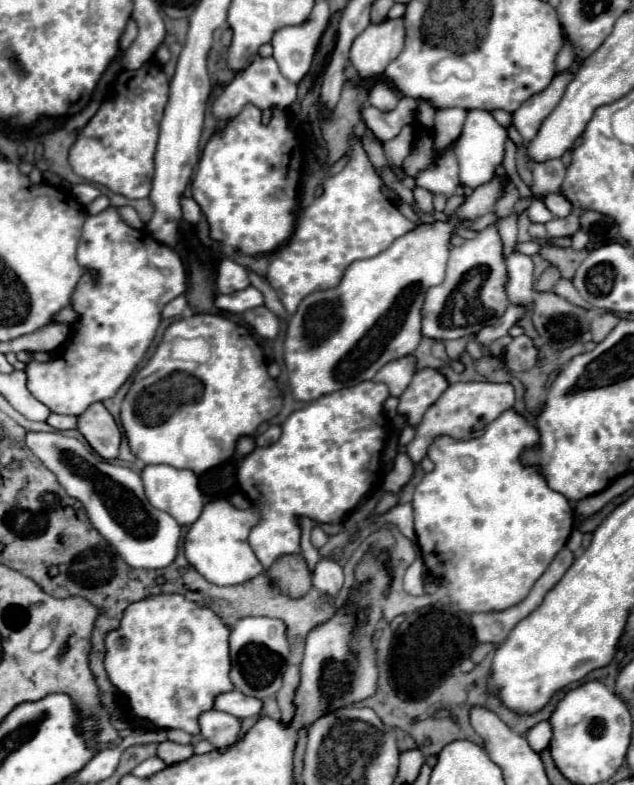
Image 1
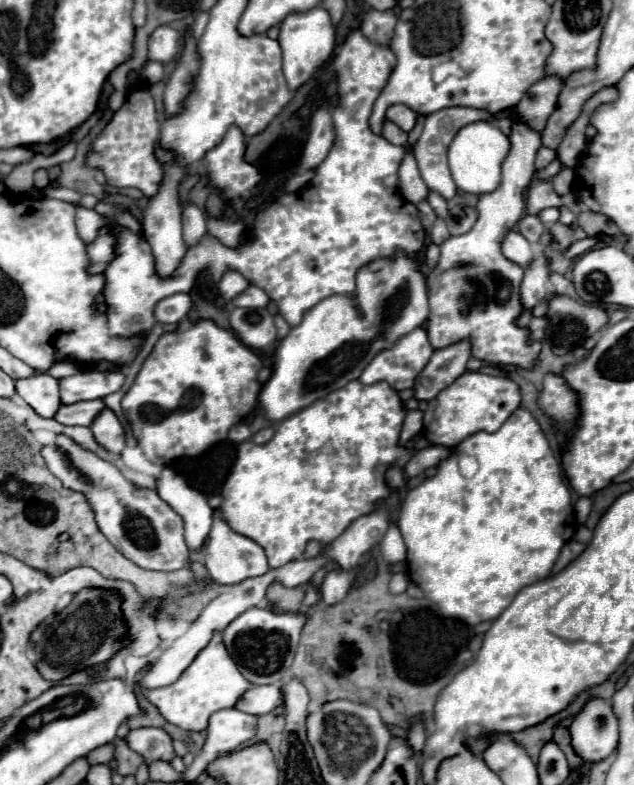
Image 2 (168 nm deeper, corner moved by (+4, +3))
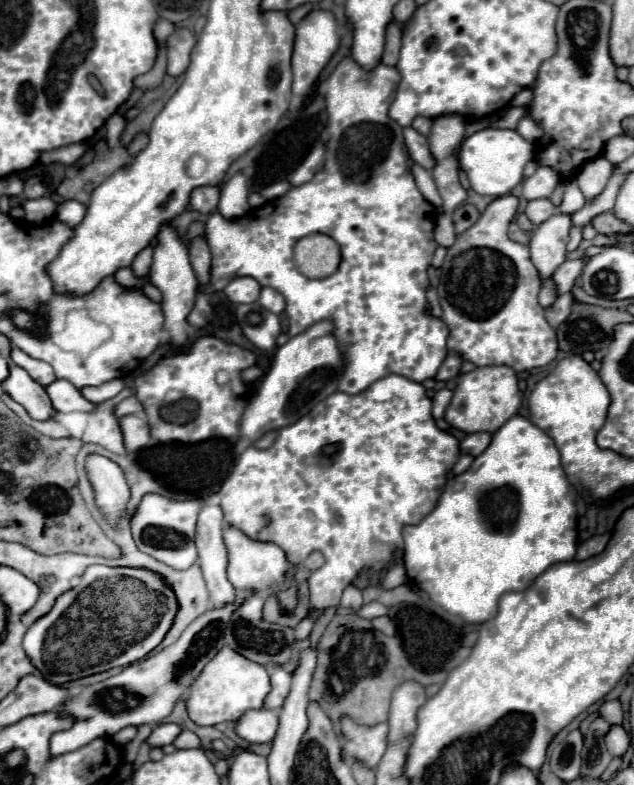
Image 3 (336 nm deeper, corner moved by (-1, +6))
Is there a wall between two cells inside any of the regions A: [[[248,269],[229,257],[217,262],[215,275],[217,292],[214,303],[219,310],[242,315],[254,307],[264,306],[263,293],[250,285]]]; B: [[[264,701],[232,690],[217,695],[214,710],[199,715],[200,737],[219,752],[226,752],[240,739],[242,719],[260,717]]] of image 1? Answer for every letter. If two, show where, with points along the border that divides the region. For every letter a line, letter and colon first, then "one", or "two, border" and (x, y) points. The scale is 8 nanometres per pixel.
A: two, border (249, 286), (230, 293), (217, 292)
B: two, border (214, 709), (231, 713), (241, 719)

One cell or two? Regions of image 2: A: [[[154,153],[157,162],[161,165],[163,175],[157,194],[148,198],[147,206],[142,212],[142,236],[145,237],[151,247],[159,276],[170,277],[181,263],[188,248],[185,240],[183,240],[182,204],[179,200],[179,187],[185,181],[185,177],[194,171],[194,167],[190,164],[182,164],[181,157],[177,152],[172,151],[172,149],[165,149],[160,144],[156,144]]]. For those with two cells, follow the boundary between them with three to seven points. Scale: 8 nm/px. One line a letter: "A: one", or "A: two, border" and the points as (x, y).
A: one

